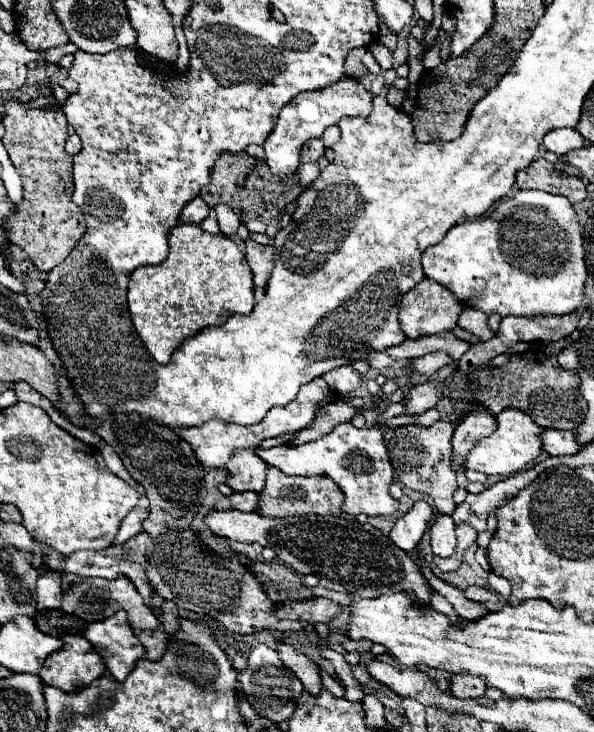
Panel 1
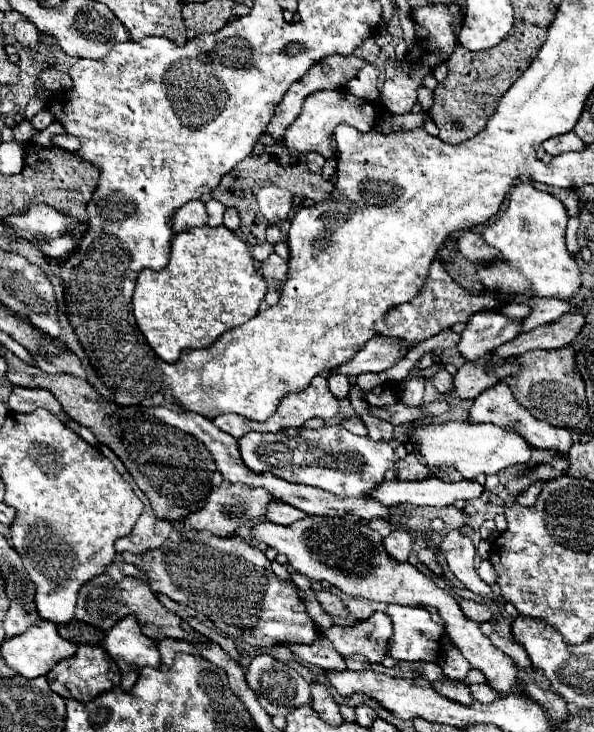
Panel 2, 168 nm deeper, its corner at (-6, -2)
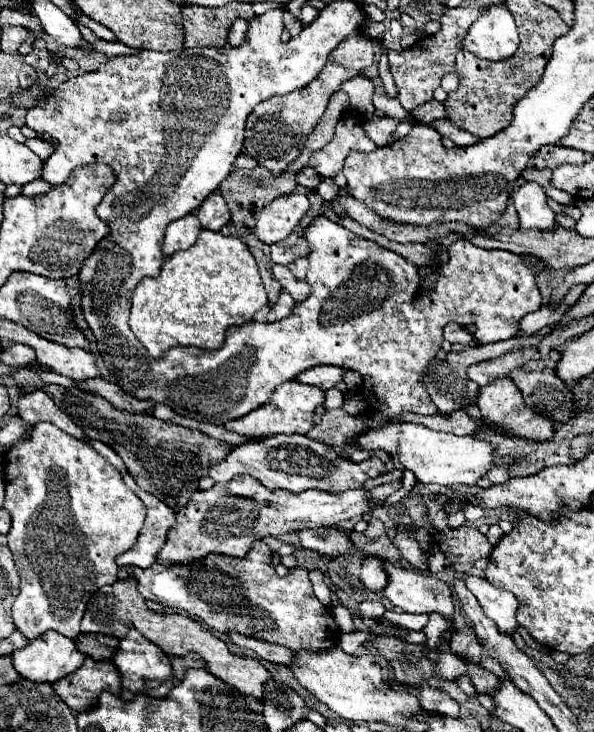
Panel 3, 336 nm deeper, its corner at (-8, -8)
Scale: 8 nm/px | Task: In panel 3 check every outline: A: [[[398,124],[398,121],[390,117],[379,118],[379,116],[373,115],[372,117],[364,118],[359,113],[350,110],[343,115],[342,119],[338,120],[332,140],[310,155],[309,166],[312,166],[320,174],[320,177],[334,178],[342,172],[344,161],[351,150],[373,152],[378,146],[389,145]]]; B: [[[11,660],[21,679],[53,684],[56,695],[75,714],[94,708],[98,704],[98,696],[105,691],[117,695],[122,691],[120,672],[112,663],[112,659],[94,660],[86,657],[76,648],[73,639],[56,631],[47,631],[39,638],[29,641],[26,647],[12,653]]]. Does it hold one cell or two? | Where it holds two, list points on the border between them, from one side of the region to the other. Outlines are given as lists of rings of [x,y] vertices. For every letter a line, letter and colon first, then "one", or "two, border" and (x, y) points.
A: two, border (364, 118), (362, 127), (377, 146)
B: two, border (86, 657), (77, 668), (61, 677), (53, 685)

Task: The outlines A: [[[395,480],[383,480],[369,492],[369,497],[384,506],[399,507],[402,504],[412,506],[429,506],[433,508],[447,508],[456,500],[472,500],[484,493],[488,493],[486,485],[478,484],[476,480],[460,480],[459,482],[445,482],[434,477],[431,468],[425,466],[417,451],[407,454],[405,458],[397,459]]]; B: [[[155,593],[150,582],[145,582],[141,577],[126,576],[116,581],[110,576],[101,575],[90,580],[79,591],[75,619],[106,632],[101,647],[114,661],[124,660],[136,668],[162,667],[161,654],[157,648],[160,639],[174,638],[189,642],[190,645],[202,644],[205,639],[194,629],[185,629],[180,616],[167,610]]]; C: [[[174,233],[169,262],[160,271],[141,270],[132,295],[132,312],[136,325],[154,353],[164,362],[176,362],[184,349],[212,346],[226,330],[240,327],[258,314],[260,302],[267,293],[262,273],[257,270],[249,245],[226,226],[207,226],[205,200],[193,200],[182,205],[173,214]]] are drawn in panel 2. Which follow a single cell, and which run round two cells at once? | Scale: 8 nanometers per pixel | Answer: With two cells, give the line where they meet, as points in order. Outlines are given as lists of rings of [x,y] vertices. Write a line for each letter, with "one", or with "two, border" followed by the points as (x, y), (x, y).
A: two, border (432, 476), (416, 480), (396, 479)
B: two, border (106, 632), (120, 619), (131, 614), (141, 631), (156, 641)
C: two, border (206, 225), (190, 227), (174, 235)

